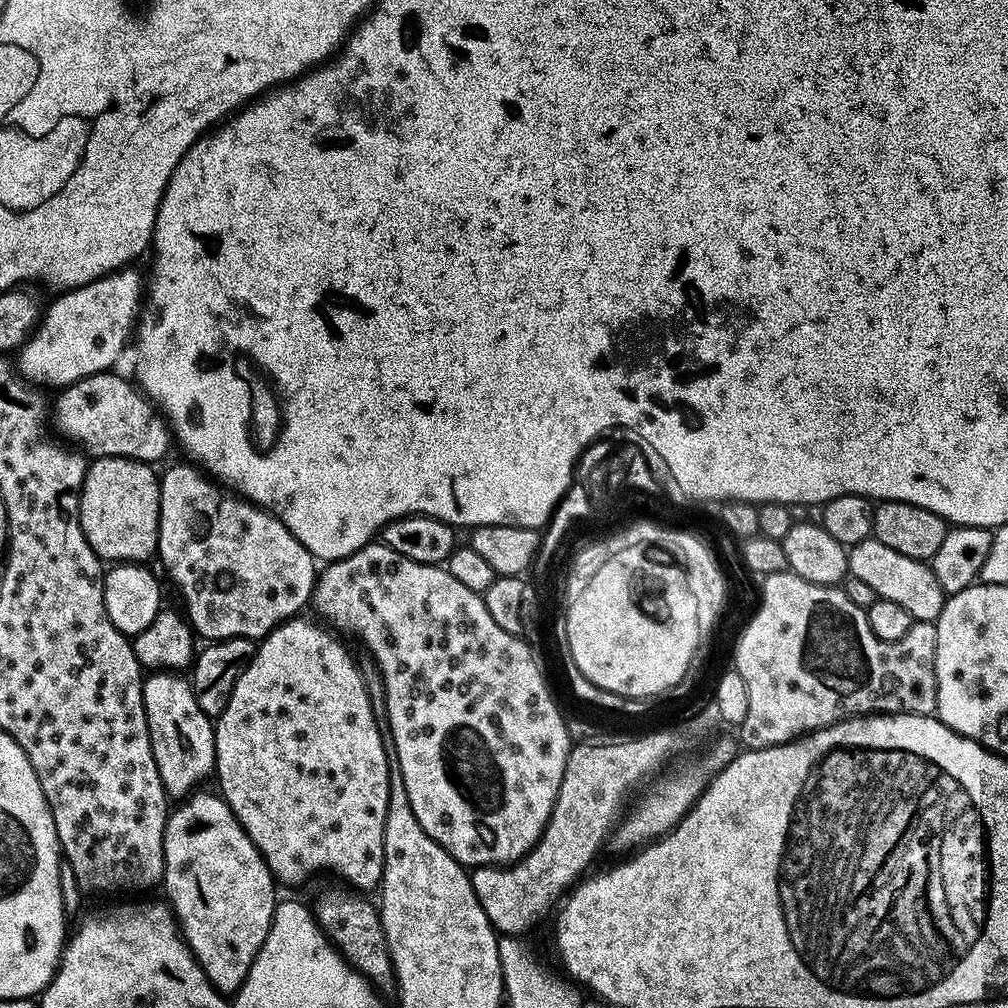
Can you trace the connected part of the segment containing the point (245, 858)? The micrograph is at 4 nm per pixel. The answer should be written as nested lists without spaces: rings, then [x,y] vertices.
[[[197,791],[195,794],[189,795],[183,801],[184,808],[180,808],[169,815],[166,822],[166,830],[164,831],[164,879],[162,888],[168,891],[166,897],[167,903],[173,912],[176,913],[178,927],[184,937],[184,943],[196,956],[196,961],[200,964],[201,970],[206,974],[208,981],[213,984],[221,994],[235,994],[242,986],[242,982],[246,978],[246,974],[250,970],[250,966],[254,962],[254,958],[258,954],[258,950],[262,946],[262,942],[266,942],[268,931],[272,925],[272,915],[278,903],[278,895],[276,896],[277,881],[274,879],[268,863],[264,860],[264,855],[254,846],[254,842],[244,833],[244,828],[236,821],[235,814],[229,810],[227,804],[219,795]]]

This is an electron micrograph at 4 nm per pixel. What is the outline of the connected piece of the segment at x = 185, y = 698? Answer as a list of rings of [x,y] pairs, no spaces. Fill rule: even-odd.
[[[156,670],[144,681],[144,709],[150,742],[154,750],[154,762],[158,766],[158,774],[164,783],[164,791],[169,797],[183,797],[193,790],[199,789],[207,776],[216,771],[216,730],[213,717],[207,716],[198,706],[196,695],[192,692],[191,683],[180,676],[171,676],[168,670]]]

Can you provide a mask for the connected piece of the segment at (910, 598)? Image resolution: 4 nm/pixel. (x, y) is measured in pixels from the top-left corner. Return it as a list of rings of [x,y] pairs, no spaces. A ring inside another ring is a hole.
[[[875,538],[863,540],[848,553],[848,572],[862,578],[862,582],[870,582],[874,586],[877,597],[890,602],[898,602],[906,610],[910,610],[913,621],[936,621],[944,609],[946,593],[940,589],[931,567],[927,563],[911,560],[878,542]]]

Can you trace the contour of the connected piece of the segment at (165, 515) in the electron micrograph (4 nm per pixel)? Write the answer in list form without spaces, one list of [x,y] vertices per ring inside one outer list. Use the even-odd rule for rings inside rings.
[[[183,463],[166,469],[160,476],[160,529],[156,547],[158,560],[164,563],[169,578],[176,583],[184,599],[183,611],[187,622],[197,637],[205,636],[208,642],[233,640],[236,636],[259,641],[285,620],[303,613],[300,611],[304,604],[306,608],[312,599],[318,561],[268,509],[239,495],[229,494],[195,463]]]

